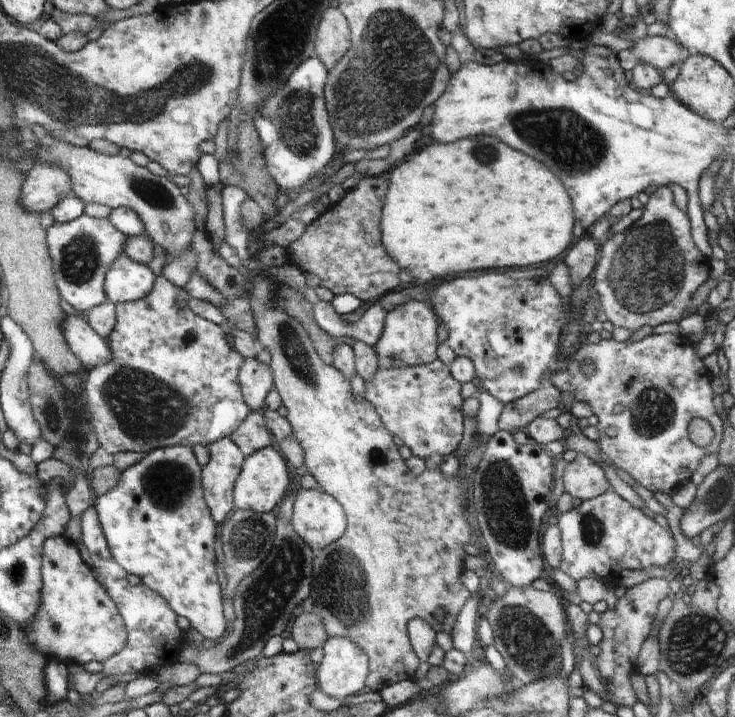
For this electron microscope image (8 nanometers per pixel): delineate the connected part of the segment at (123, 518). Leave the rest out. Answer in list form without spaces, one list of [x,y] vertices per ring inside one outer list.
[[[176,445],[166,448],[158,448],[154,452],[145,455],[138,464],[130,466],[128,470],[123,471],[122,478],[120,479],[120,484],[104,494],[104,496],[99,496],[95,502],[95,506],[100,514],[104,532],[106,532],[106,538],[109,540],[110,548],[117,557],[118,562],[126,568],[129,573],[136,574],[142,580],[142,584],[153,588],[158,594],[162,594],[170,606],[180,615],[188,618],[196,630],[205,636],[205,638],[210,638],[210,640],[216,640],[220,642],[220,638],[224,638],[224,630],[226,630],[226,618],[222,616],[222,594],[224,589],[222,589],[222,584],[220,584],[220,578],[218,578],[218,560],[216,558],[216,539],[220,538],[220,525],[216,520],[214,520],[213,512],[210,510],[210,506],[205,496],[205,477],[204,477],[204,466],[200,466],[194,450],[190,446],[186,445]]]

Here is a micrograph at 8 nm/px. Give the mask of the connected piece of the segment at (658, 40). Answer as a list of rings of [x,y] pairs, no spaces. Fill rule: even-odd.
[[[668,35],[647,36],[635,41],[634,46],[618,52],[622,56],[622,64],[626,70],[633,70],[639,63],[650,64],[663,72],[666,68],[680,65],[685,48],[675,38]]]

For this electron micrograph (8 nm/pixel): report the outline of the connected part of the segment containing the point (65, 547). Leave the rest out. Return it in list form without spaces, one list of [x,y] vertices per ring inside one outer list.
[[[66,534],[50,537],[44,546],[43,572],[45,577],[45,590],[43,591],[43,604],[38,616],[26,624],[23,629],[32,646],[36,646],[40,652],[46,653],[51,659],[59,659],[64,664],[78,663],[88,664],[97,660],[105,663],[114,655],[125,651],[129,646],[129,628],[117,601],[110,592],[102,586],[99,578],[96,578],[92,567],[82,560],[82,554],[76,543]]]

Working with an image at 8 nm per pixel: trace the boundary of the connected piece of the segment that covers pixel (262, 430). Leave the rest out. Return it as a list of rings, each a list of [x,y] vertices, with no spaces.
[[[262,410],[250,412],[245,422],[229,437],[246,457],[272,445],[272,436],[264,426],[264,412]]]

